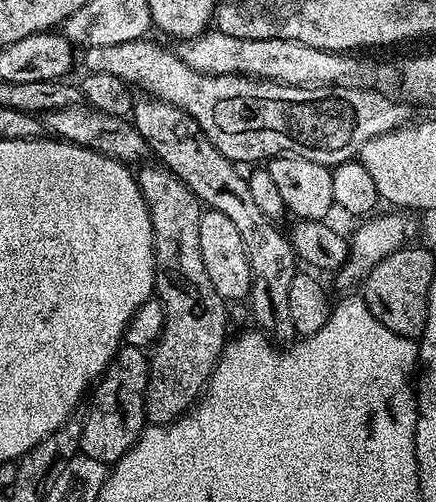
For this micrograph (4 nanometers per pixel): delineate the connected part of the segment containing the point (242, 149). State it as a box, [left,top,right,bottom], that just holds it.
[81,38,404,166]

